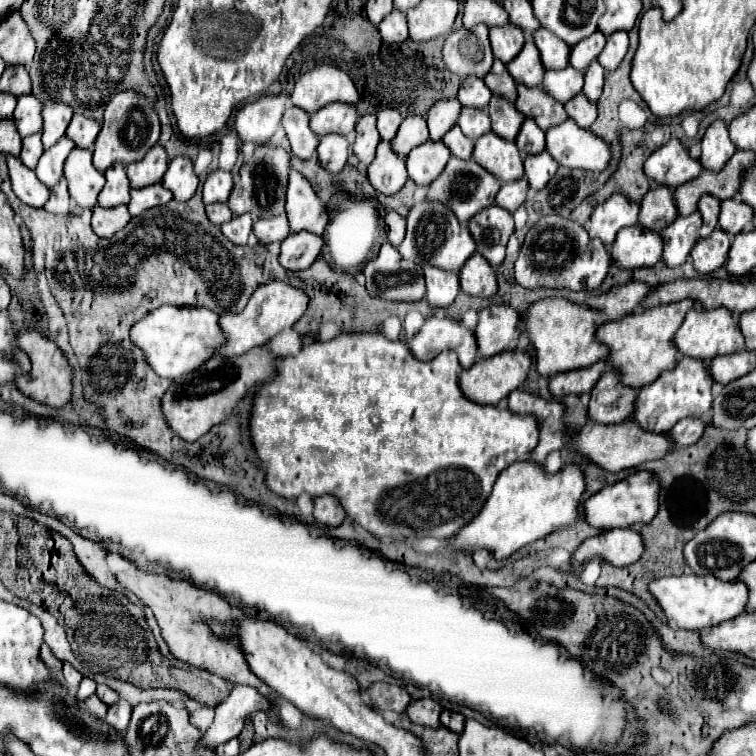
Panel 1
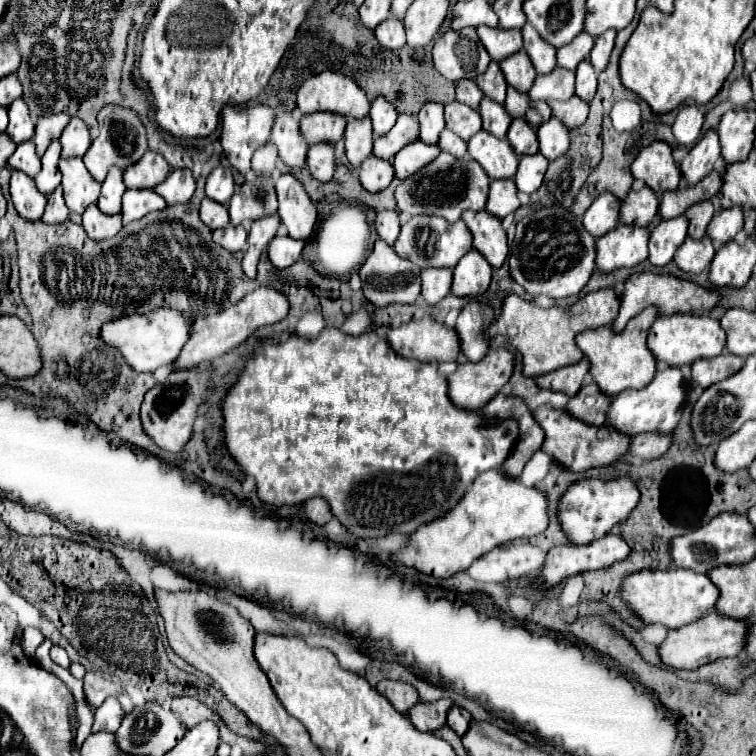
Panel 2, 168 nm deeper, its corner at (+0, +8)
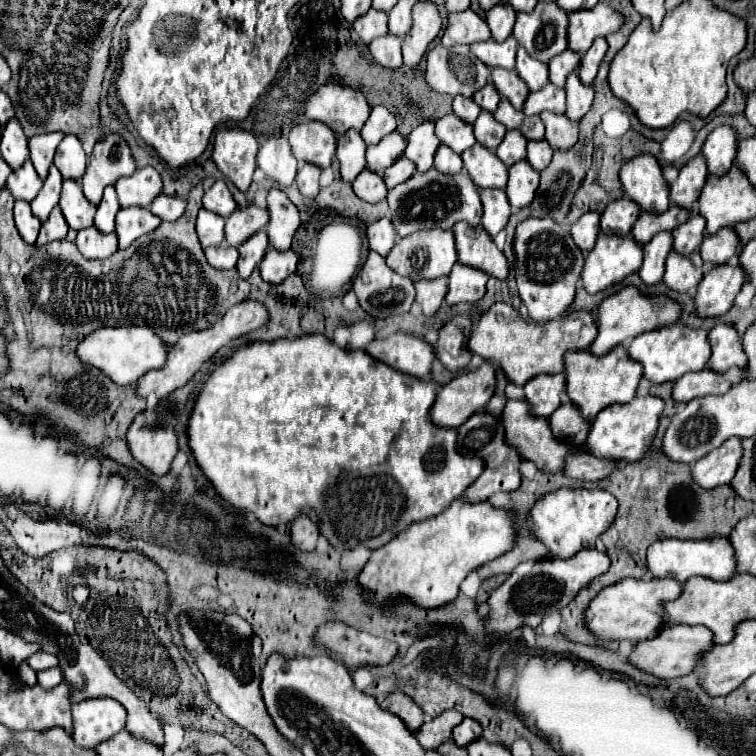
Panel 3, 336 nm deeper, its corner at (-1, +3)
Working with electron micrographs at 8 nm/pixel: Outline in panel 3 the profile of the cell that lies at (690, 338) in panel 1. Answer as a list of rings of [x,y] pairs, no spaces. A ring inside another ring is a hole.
[[[670,325],[670,327],[660,327],[654,331],[642,333],[628,343],[626,351],[632,361],[642,363],[644,367],[642,375],[652,383],[676,381],[688,371],[702,371],[710,359],[710,343],[708,343],[706,331],[690,329],[686,325]]]

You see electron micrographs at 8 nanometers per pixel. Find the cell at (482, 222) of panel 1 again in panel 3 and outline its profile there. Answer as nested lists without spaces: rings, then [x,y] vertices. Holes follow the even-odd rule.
[[[460,221],[452,227],[452,233],[458,247],[458,263],[480,269],[486,275],[502,281],[508,279],[510,269],[504,253],[496,249],[494,241],[480,225],[472,227]]]

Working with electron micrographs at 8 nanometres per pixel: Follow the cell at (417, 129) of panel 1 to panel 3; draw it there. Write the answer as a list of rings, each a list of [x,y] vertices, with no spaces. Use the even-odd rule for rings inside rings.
[[[392,131],[378,145],[370,145],[366,149],[366,169],[382,175],[386,167],[390,167],[396,159],[402,157],[404,149],[406,149],[406,139],[398,131]]]

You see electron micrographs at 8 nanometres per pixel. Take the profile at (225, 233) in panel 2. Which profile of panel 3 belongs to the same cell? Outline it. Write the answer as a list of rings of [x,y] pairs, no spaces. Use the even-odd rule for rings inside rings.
[[[222,243],[218,247],[204,249],[204,255],[206,255],[206,261],[218,269],[232,269],[238,261],[238,249],[228,247],[226,243]]]

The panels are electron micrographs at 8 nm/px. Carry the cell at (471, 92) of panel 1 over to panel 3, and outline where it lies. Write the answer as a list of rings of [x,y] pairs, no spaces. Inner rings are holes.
[[[462,95],[454,97],[454,115],[458,119],[462,119],[464,123],[474,123],[474,119],[480,115],[480,111],[482,109],[472,99],[466,99]]]

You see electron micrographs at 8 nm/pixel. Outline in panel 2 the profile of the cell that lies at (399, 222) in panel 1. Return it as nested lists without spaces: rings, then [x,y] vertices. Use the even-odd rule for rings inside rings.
[[[381,210],[377,214],[377,220],[375,220],[375,228],[377,228],[377,234],[387,242],[387,244],[393,244],[399,236],[399,214],[395,210]]]

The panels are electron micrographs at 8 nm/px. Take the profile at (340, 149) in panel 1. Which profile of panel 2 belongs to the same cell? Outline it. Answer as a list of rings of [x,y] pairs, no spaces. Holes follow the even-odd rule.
[[[319,142],[317,146],[311,146],[307,154],[307,168],[317,180],[329,182],[337,168],[335,166],[335,146],[329,146],[329,142]]]

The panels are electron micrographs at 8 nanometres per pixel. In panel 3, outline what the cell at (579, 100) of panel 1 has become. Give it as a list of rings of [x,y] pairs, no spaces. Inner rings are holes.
[[[544,111],[540,115],[544,127],[546,127],[546,141],[552,149],[568,151],[578,141],[578,123],[566,119],[566,115],[556,115],[550,111]]]

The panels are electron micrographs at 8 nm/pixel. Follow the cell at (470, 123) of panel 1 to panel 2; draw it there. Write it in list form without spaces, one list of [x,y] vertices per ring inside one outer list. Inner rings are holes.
[[[457,100],[445,106],[445,122],[447,128],[453,130],[463,140],[469,140],[473,134],[481,130],[481,114],[477,114],[477,110]]]

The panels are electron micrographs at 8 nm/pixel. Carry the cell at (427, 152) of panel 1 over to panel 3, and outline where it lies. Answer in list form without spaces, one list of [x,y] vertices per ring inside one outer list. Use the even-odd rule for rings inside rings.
[[[400,157],[394,165],[390,165],[390,167],[382,173],[382,179],[384,179],[384,183],[386,183],[388,189],[394,189],[396,185],[404,183],[406,179],[410,179],[410,177],[414,175],[414,171],[416,171],[414,163],[410,163],[408,159]]]

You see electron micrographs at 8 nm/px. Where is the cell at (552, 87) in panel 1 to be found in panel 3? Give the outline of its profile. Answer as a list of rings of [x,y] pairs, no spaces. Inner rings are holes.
[[[548,83],[546,87],[534,91],[528,95],[526,103],[524,103],[524,115],[540,115],[542,111],[554,111],[554,113],[564,113],[566,109],[566,93],[564,89],[554,87],[552,83]]]

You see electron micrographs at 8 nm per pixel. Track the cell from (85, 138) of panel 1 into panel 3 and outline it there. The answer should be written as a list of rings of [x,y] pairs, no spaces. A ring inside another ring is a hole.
[[[66,135],[58,145],[54,161],[56,161],[54,165],[62,173],[62,179],[80,181],[86,167],[86,155],[80,139],[76,139],[76,135]]]

